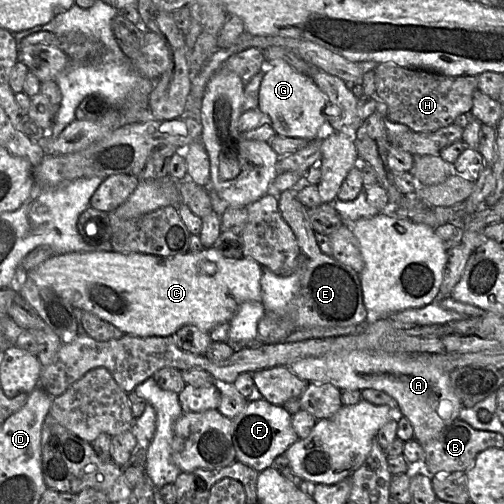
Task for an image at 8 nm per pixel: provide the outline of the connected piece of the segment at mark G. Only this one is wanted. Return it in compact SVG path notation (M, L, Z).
M277 59L266 64L266 71L259 88L258 109L269 116L277 135L302 138L312 141L327 128L324 107L325 94L313 79L298 72L283 60Z

